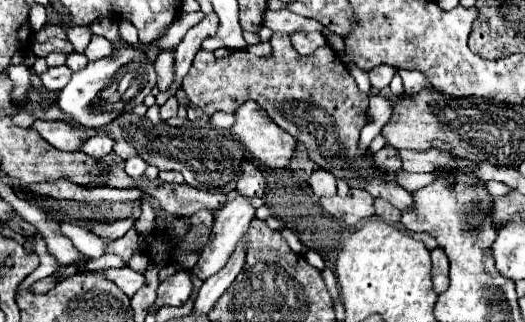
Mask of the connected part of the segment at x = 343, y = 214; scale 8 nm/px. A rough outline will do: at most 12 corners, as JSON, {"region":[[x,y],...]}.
{"region":[[363,189],[347,197],[323,197],[321,207],[347,225],[375,215],[373,197]]}

